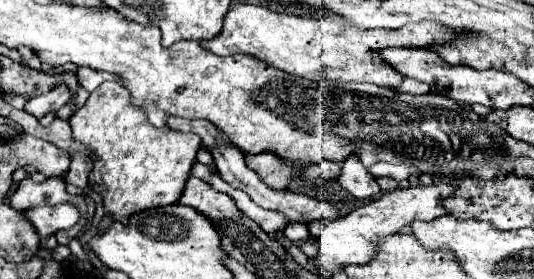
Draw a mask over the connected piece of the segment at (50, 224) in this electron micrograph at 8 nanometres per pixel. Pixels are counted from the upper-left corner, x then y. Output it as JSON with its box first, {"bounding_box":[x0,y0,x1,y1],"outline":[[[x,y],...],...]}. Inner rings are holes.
{"bounding_box":[26,204,80,246],"outline":[[[58,204],[58,206],[44,206],[32,208],[26,212],[26,218],[34,224],[36,232],[42,238],[42,246],[50,234],[56,234],[62,228],[70,228],[78,222],[80,214],[72,204]]]}

